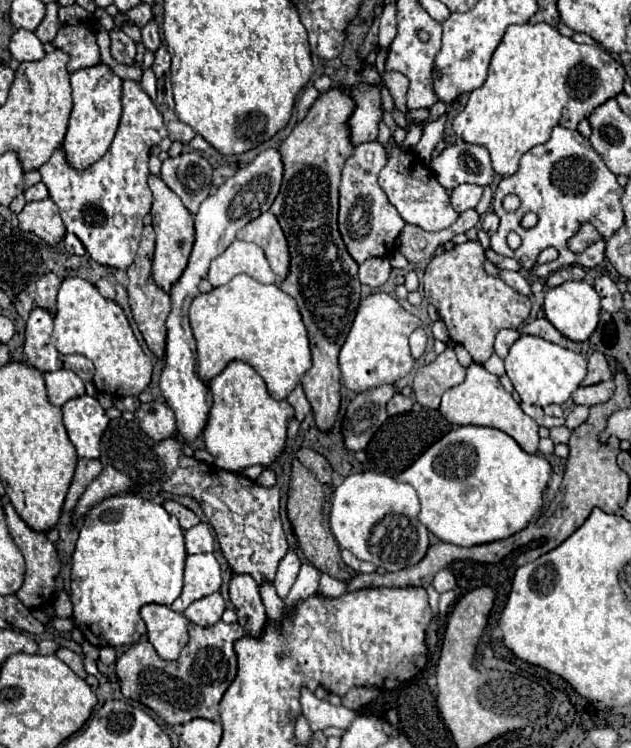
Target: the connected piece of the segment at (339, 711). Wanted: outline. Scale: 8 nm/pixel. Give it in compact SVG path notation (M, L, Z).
M303 688L301 692L301 708L303 716L307 718L313 732L325 730L329 726L335 726L339 730L347 730L349 724L355 720L355 712L345 706L331 706L327 700L315 698L313 692Z

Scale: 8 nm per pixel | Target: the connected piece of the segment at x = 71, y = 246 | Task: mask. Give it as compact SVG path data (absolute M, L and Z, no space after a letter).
M67 234L65 236L65 240L63 240L63 244L65 244L65 248L67 248L67 252L69 254L85 254L85 246L81 244L81 240L77 238L77 236L73 236L73 234Z

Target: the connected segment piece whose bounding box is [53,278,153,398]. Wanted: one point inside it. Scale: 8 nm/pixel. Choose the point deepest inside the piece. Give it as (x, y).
(86, 323)

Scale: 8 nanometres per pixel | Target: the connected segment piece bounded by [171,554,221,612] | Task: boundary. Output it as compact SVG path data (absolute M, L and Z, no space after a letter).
M213 554L187 556L183 592L171 604L171 610L183 612L191 602L217 592L219 586L221 586L221 570Z

